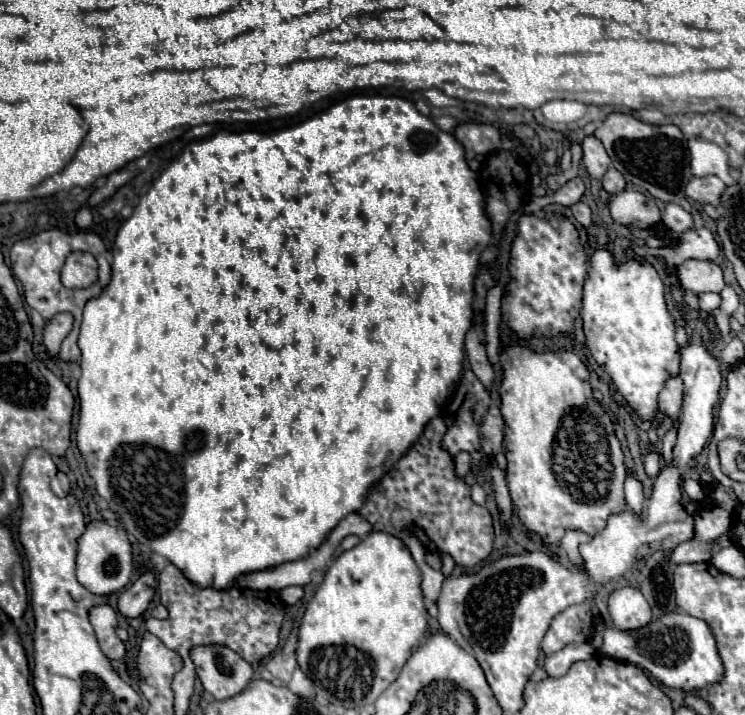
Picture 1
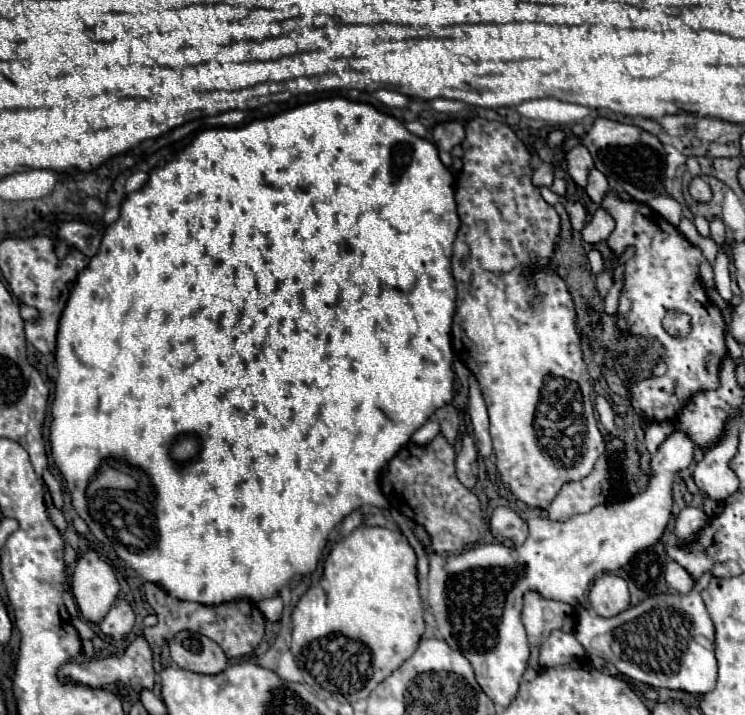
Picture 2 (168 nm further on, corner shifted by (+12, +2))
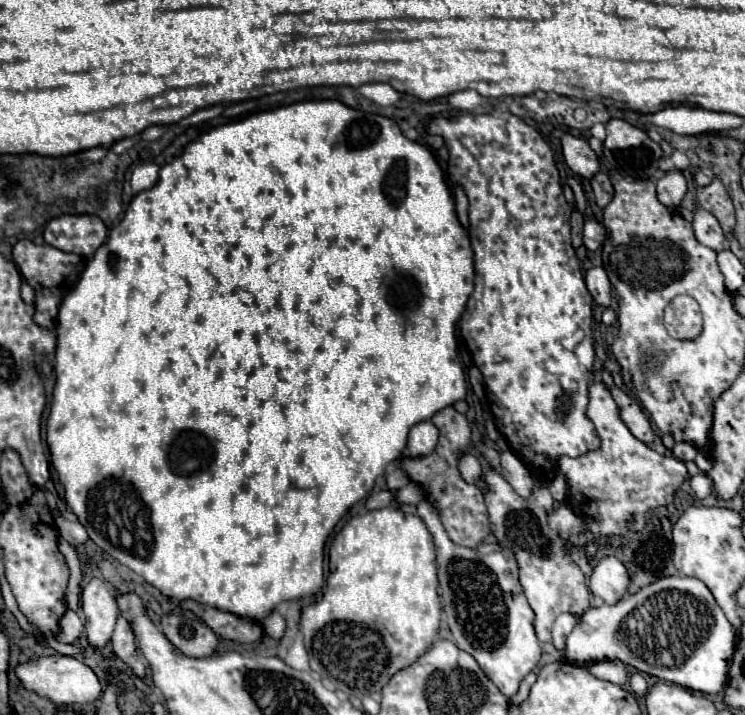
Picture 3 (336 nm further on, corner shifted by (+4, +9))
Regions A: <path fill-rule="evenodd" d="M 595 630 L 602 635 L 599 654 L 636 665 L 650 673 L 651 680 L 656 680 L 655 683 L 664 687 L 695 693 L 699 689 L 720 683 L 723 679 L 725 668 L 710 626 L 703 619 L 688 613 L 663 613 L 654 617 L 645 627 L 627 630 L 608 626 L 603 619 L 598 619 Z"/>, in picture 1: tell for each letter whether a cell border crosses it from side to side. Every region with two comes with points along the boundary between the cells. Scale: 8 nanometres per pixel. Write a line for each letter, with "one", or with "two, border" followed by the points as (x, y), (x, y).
A: one

